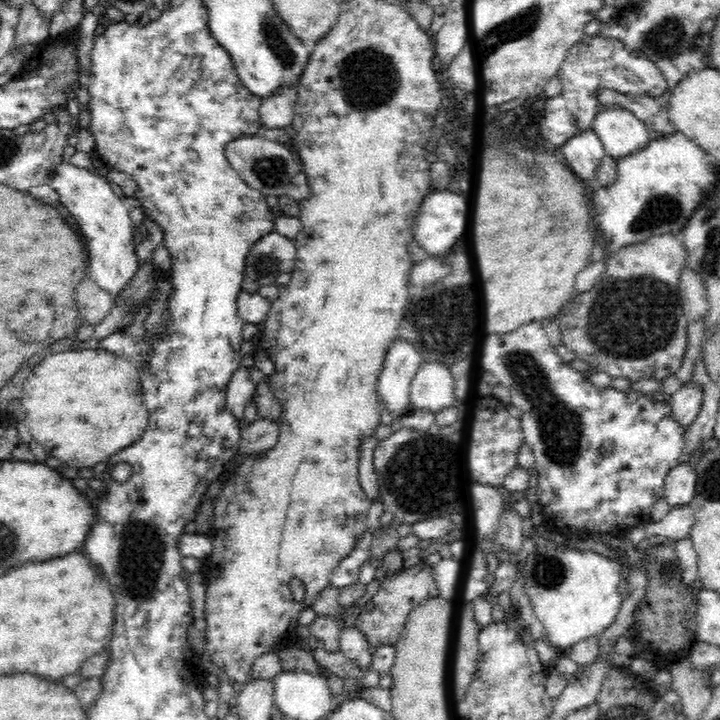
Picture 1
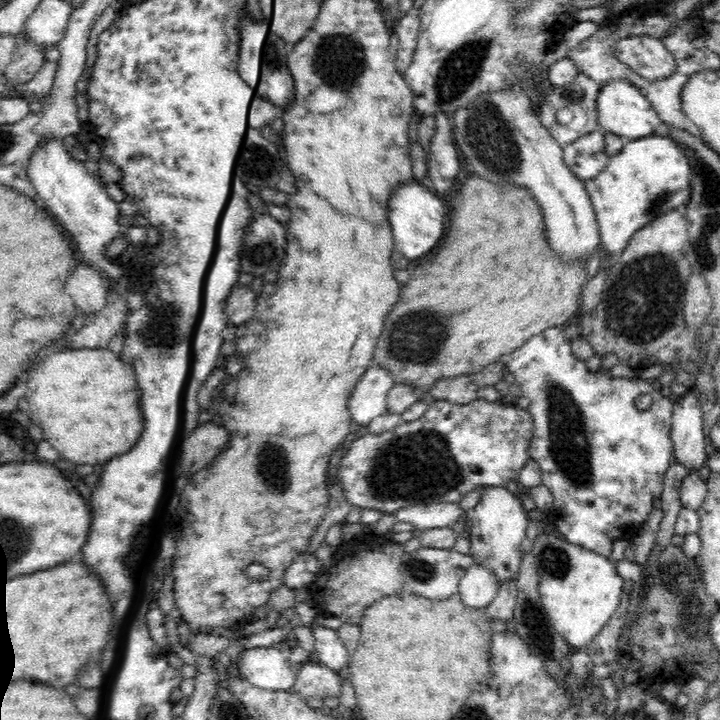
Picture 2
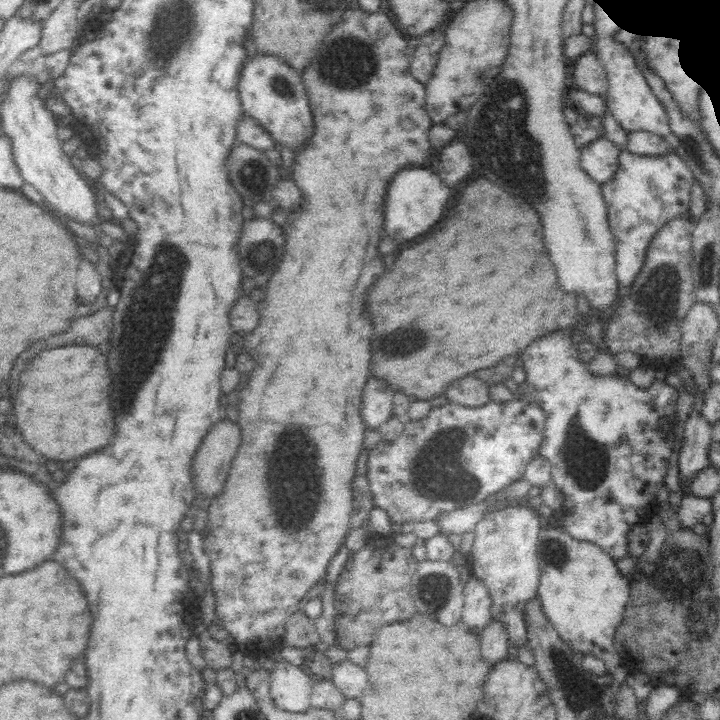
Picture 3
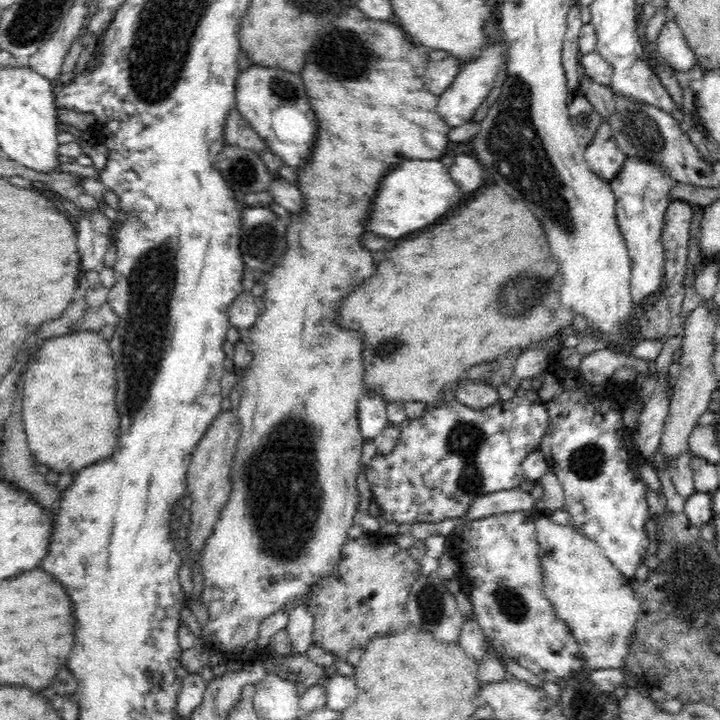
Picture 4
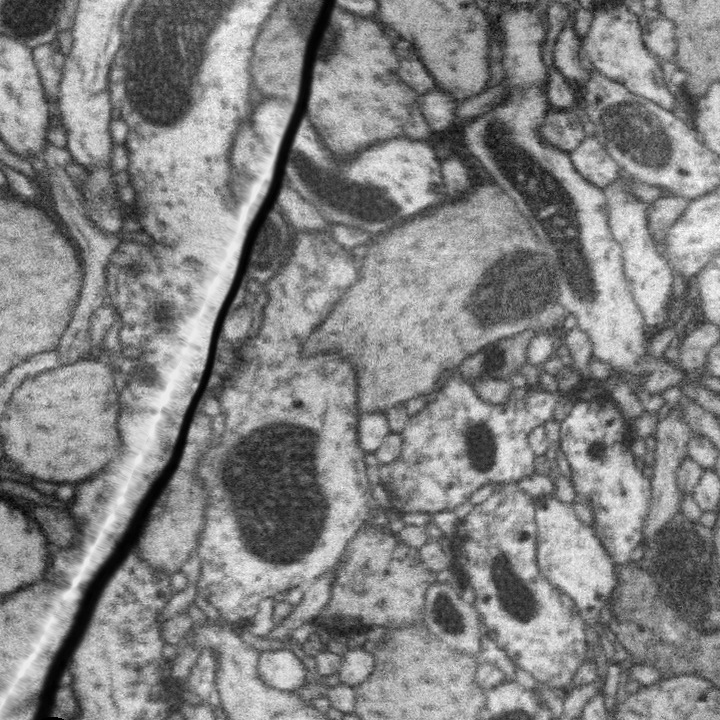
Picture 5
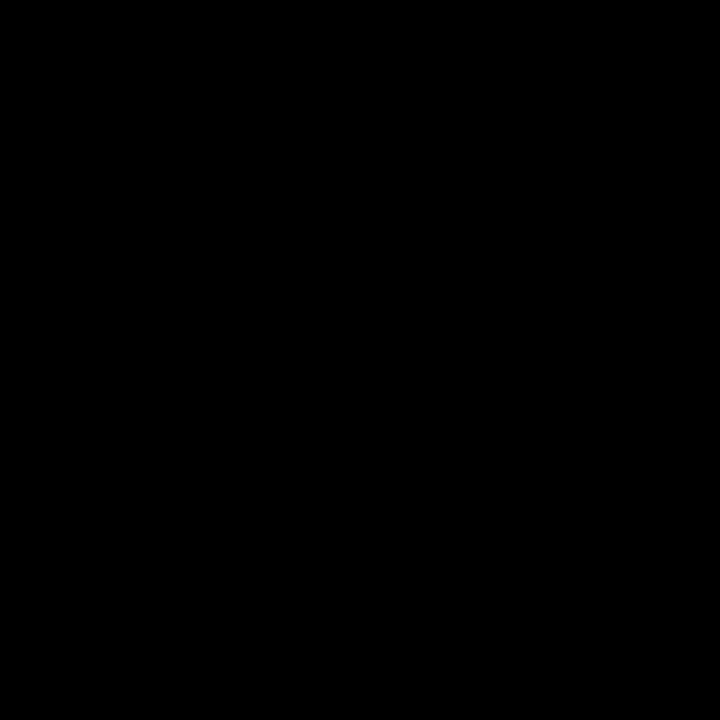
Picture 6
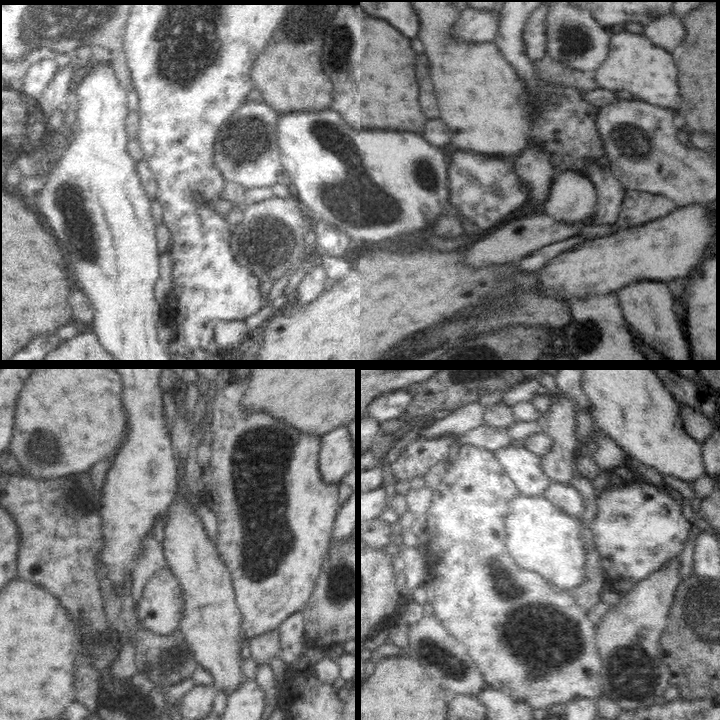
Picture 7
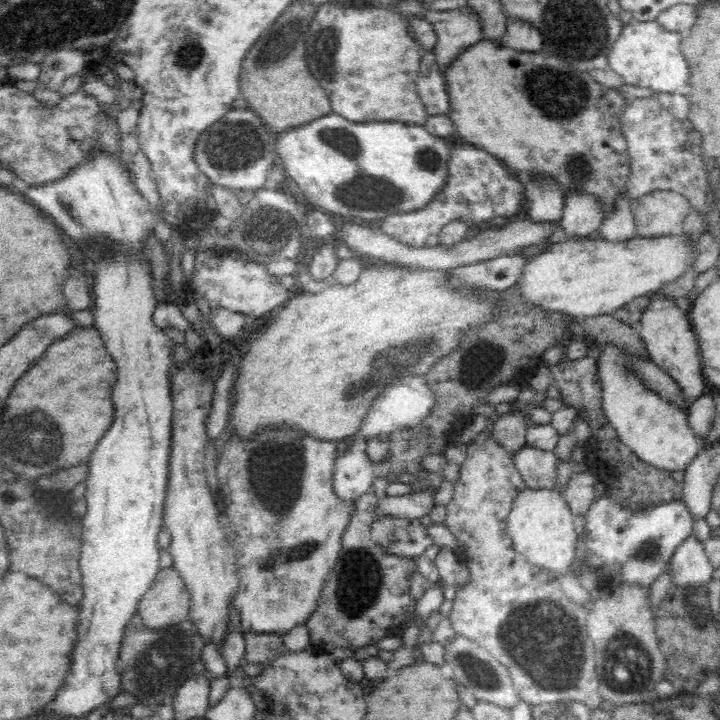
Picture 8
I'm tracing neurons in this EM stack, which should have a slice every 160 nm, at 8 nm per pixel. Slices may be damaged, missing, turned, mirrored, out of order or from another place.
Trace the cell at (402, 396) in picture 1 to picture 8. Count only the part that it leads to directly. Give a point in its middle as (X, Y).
(354, 472)

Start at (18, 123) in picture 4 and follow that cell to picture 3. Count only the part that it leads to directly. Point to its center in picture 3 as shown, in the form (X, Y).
(39, 157)

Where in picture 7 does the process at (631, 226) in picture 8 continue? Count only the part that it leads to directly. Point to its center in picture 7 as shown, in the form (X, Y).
(611, 193)

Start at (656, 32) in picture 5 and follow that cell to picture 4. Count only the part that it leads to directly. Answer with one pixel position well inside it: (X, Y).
(672, 45)

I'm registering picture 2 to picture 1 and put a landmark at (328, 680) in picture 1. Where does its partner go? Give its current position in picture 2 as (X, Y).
(290, 654)

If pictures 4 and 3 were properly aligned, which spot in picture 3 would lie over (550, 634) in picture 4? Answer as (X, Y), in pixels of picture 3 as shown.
(545, 628)

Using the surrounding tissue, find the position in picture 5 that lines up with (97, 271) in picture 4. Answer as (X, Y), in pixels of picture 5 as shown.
(103, 307)

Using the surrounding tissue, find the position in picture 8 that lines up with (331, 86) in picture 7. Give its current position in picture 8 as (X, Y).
(323, 88)

